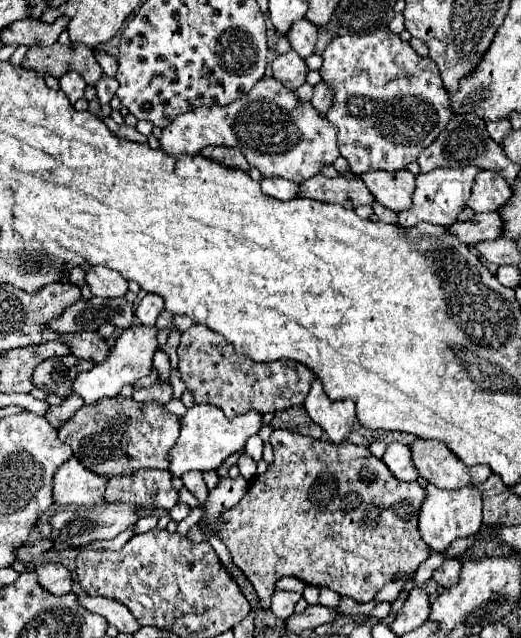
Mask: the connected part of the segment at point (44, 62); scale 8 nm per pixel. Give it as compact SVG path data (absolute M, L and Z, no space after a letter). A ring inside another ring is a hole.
M54 43L50 47L30 47L22 61L24 69L32 69L38 77L52 75L60 79L68 71L80 73L88 85L94 87L102 77L102 67L98 67L94 53L86 45L60 45Z

